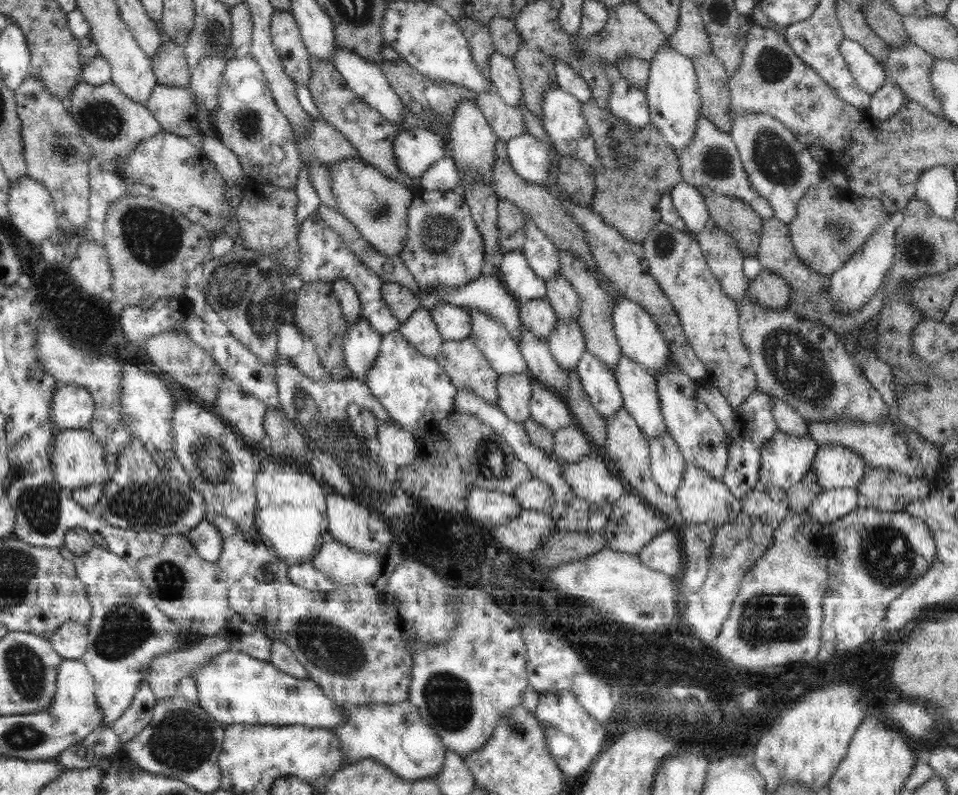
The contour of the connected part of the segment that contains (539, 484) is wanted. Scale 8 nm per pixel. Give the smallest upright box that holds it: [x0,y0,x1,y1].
[513,478,555,511]

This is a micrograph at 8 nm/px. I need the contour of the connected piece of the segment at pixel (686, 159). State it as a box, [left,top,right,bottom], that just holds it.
[677,112,774,219]

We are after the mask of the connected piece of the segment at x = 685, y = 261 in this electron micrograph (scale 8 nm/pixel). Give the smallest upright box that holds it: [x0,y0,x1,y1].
[641,221,757,410]

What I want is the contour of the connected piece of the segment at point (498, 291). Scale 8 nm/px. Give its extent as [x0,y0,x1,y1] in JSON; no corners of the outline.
[418,275,521,343]

